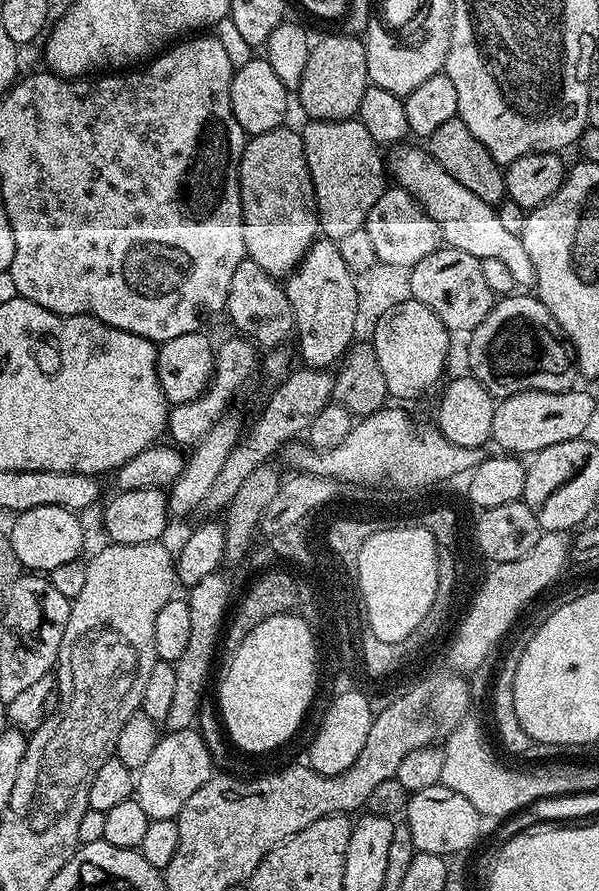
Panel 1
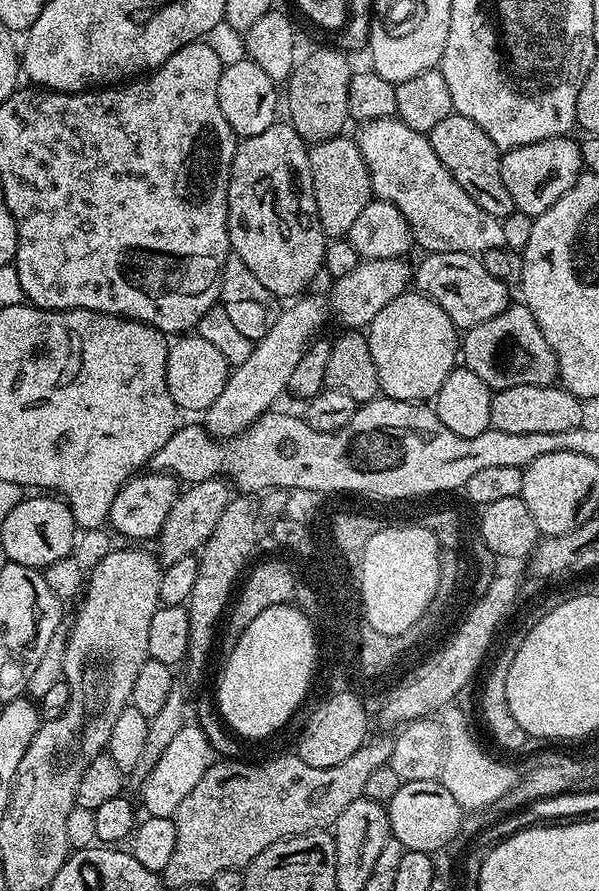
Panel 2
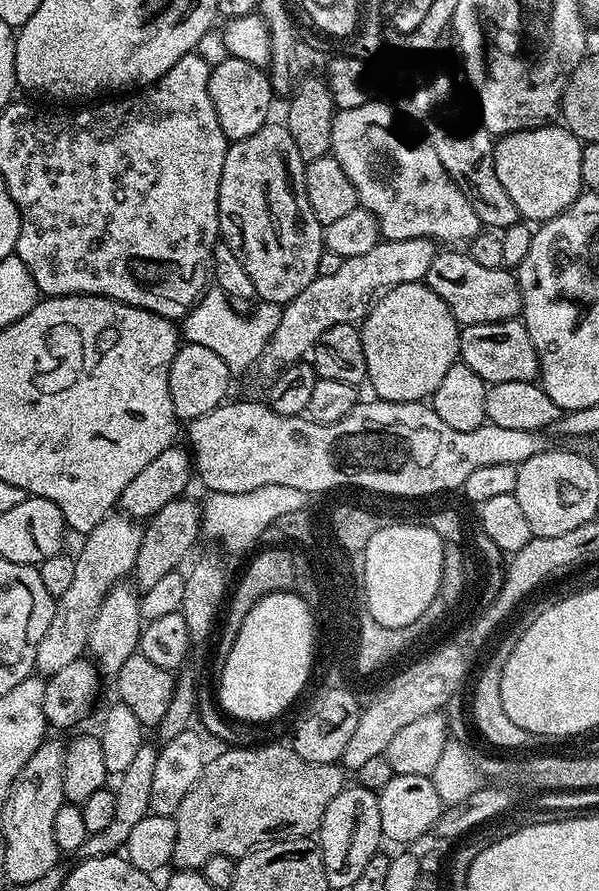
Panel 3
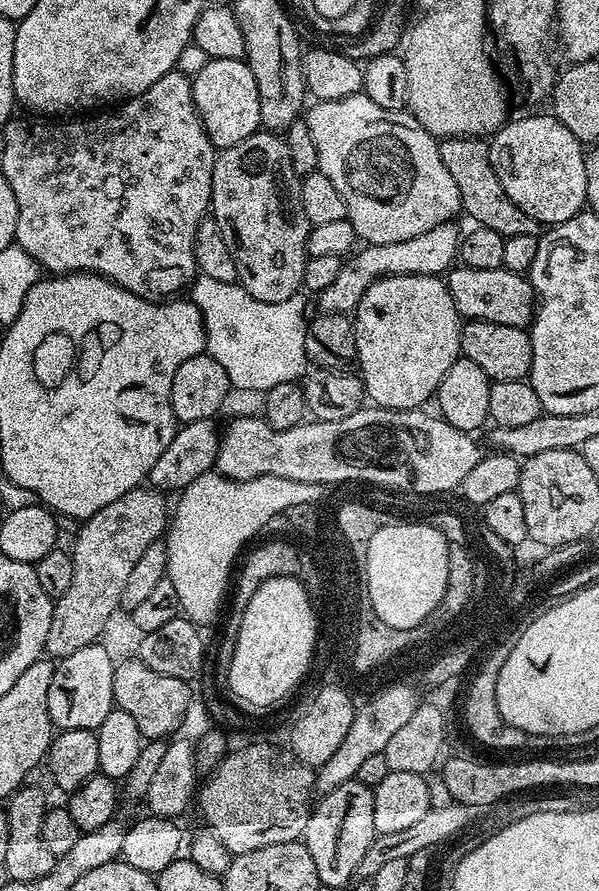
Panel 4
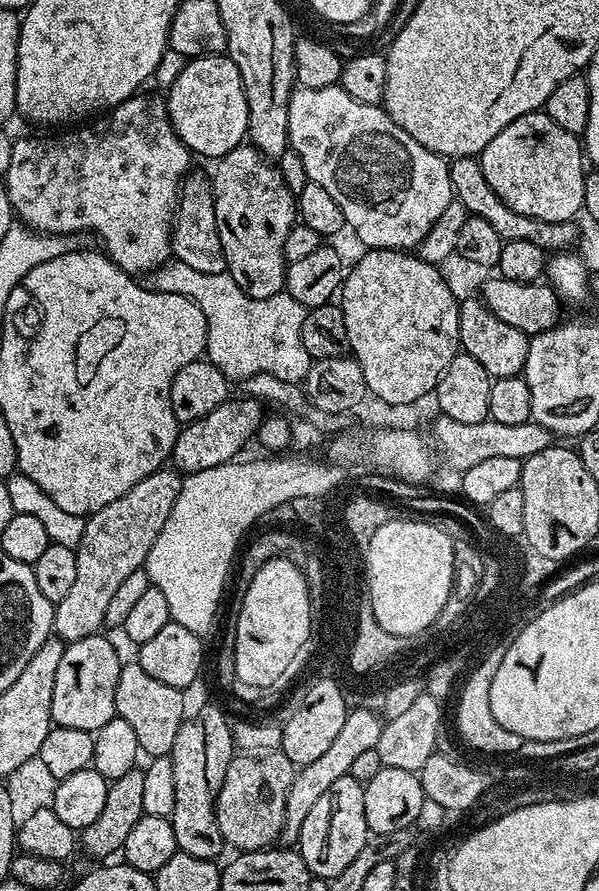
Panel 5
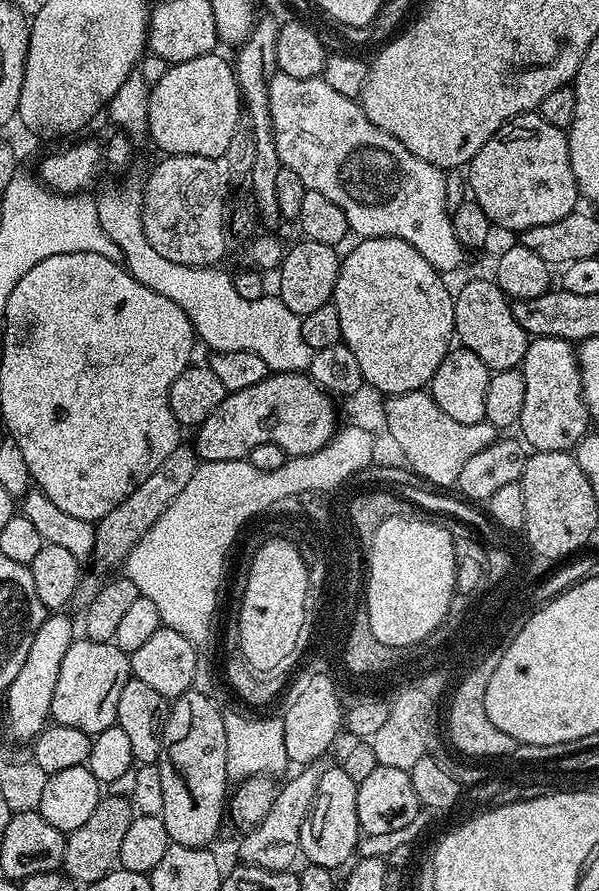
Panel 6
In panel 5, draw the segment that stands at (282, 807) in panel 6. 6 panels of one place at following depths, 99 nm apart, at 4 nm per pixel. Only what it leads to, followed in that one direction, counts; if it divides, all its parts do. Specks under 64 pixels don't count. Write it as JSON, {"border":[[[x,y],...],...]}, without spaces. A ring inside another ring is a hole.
{"border":[[[353,707],[348,713],[342,731],[335,736],[333,744],[328,747],[315,762],[303,765],[292,777],[292,788],[288,791],[288,801],[286,802],[286,814],[284,815],[284,828],[280,832],[280,840],[285,845],[295,845],[295,840],[299,838],[300,831],[304,828],[304,823],[308,820],[308,815],[316,808],[316,803],[323,801],[331,793],[334,782],[338,778],[349,775],[353,761],[365,750],[375,748],[378,738],[382,734],[385,721],[379,711],[371,712],[368,708]]]}

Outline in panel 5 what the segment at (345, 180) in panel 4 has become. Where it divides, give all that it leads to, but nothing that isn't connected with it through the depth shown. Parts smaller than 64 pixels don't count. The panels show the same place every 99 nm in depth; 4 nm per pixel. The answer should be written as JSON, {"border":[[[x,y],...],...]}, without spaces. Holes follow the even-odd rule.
{"border":[[[339,86],[330,88],[302,88],[297,87],[289,98],[289,134],[288,143],[291,151],[298,154],[298,158],[302,158],[302,166],[306,166],[306,174],[311,183],[322,186],[322,190],[330,193],[330,198],[334,198],[334,202],[338,202],[338,206],[344,215],[345,225],[364,243],[365,249],[369,248],[398,248],[401,250],[415,249],[426,238],[426,234],[430,234],[430,226],[434,226],[434,222],[438,222],[438,217],[442,215],[442,210],[446,210],[446,206],[454,199],[452,183],[450,182],[450,174],[448,173],[449,161],[445,157],[434,154],[430,150],[426,150],[426,146],[422,146],[422,142],[418,142],[414,138],[410,138],[410,134],[406,134],[406,130],[402,130],[402,126],[398,126],[388,117],[380,104],[367,104],[366,102],[358,102],[358,98],[350,98],[350,94],[346,94],[346,90]]]}

